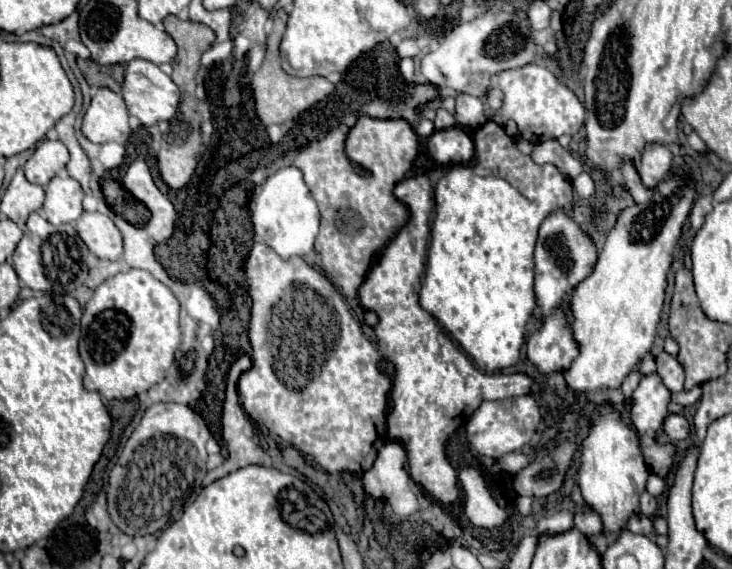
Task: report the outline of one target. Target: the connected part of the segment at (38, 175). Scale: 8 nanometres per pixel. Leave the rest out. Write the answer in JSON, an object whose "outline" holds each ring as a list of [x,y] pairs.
{"outline":[[[42,139],[34,151],[34,155],[24,165],[26,179],[36,185],[48,185],[50,179],[66,167],[70,155],[62,141],[50,141]]]}

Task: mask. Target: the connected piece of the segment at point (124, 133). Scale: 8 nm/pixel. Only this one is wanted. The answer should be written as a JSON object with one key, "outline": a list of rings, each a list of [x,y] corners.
{"outline":[[[102,87],[92,97],[92,103],[84,115],[82,133],[92,143],[126,143],[130,137],[130,125],[122,95]]]}

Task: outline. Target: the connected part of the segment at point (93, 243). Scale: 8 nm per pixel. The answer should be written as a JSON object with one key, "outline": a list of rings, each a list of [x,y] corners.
{"outline":[[[84,213],[76,221],[76,231],[96,257],[106,261],[122,257],[122,235],[108,215]]]}

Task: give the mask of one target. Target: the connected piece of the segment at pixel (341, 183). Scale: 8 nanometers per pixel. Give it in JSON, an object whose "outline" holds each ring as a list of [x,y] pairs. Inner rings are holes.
{"outline":[[[346,125],[332,129],[324,139],[310,143],[296,157],[294,165],[304,173],[304,179],[320,205],[320,231],[326,233],[322,235],[322,241],[316,241],[316,251],[322,259],[322,271],[342,295],[354,299],[372,263],[372,253],[384,249],[384,245],[406,225],[410,213],[404,203],[392,195],[396,179],[382,183],[348,159],[344,153],[346,135]]]}

